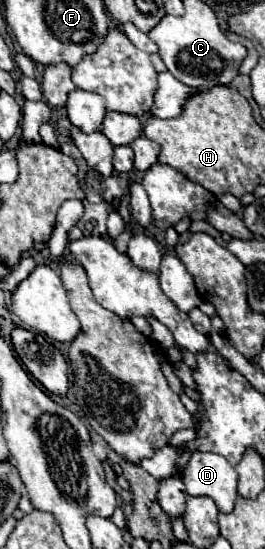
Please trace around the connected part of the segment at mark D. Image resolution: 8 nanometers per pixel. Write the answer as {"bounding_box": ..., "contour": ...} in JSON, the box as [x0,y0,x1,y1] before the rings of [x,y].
{"bounding_box":[181,452,237,514],"contour":[[[195,452],[181,472],[189,496],[209,496],[221,514],[229,514],[237,500],[237,472],[219,454]]]}

